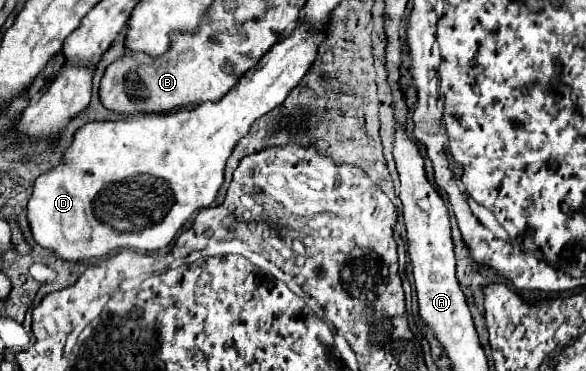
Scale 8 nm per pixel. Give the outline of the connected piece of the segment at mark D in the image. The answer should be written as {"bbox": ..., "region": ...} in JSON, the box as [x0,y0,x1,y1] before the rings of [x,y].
{"bbox":[28,25,324,261],"region":[[[300,25],[300,29],[294,29],[290,37],[286,37],[284,41],[276,43],[260,61],[254,69],[246,71],[236,89],[230,89],[230,93],[226,93],[220,101],[208,101],[208,103],[202,103],[194,109],[182,109],[182,111],[176,111],[172,115],[136,115],[136,117],[130,117],[130,119],[122,119],[122,121],[94,121],[94,123],[86,123],[84,127],[80,127],[74,135],[74,141],[72,145],[66,149],[64,153],[64,165],[56,167],[56,169],[50,169],[48,173],[40,175],[34,183],[34,191],[32,191],[32,197],[28,201],[28,223],[30,223],[30,231],[32,231],[32,237],[34,241],[54,253],[56,257],[64,259],[64,261],[84,261],[84,259],[102,259],[102,257],[108,257],[112,255],[114,251],[118,249],[136,249],[136,251],[156,251],[156,249],[164,249],[174,237],[176,233],[180,231],[180,227],[192,217],[192,213],[196,213],[200,207],[210,207],[210,203],[214,201],[220,185],[224,183],[224,167],[226,167],[226,161],[234,149],[234,145],[246,137],[246,133],[250,131],[250,125],[260,119],[262,115],[266,115],[268,111],[272,111],[274,107],[278,107],[284,99],[286,99],[286,93],[290,93],[302,79],[302,75],[308,71],[308,67],[312,65],[314,57],[316,57],[316,49],[318,45],[324,41],[324,25],[316,27],[316,29],[308,29],[306,25]]]}

